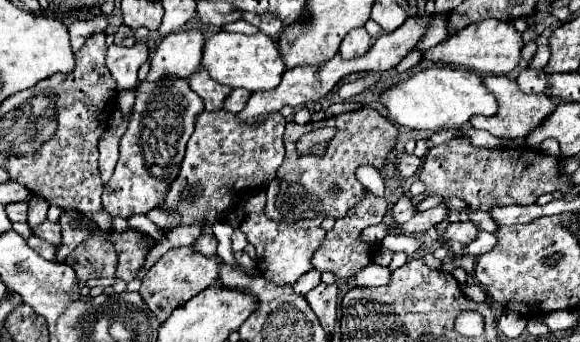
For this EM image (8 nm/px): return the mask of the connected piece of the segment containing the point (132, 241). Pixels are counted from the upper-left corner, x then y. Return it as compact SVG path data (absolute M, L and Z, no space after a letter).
M77 213L77 217L73 219L73 227L81 227L87 229L89 235L93 237L105 237L107 241L111 241L111 245L117 251L119 257L119 265L117 265L117 277L121 277L123 281L131 281L137 277L137 273L145 267L147 255L151 251L149 247L149 237L137 229L125 229L125 231L115 231L115 229L107 229L101 231L95 227L93 221L85 221L81 213Z

